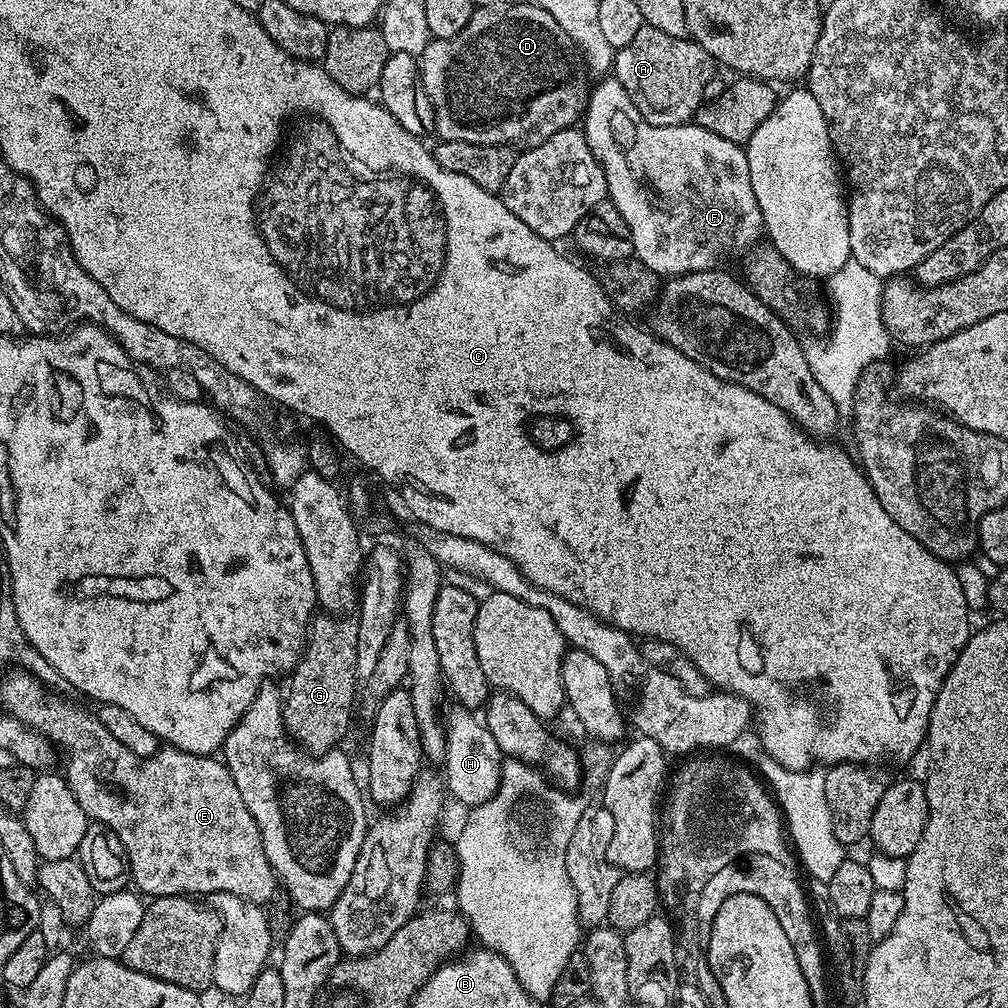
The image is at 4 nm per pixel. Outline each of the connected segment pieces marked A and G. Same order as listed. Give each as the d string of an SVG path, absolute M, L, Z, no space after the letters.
M642 27L634 39L615 53L614 78L622 82L626 94L638 106L642 118L651 124L687 124L704 103L703 90L714 75L714 61L702 46L691 38L662 34L657 28Z
M320 614L308 626L308 643L290 673L288 696L283 697L284 728L299 747L313 753L337 747L352 724L352 707L358 704L356 662L358 634L351 619Z

